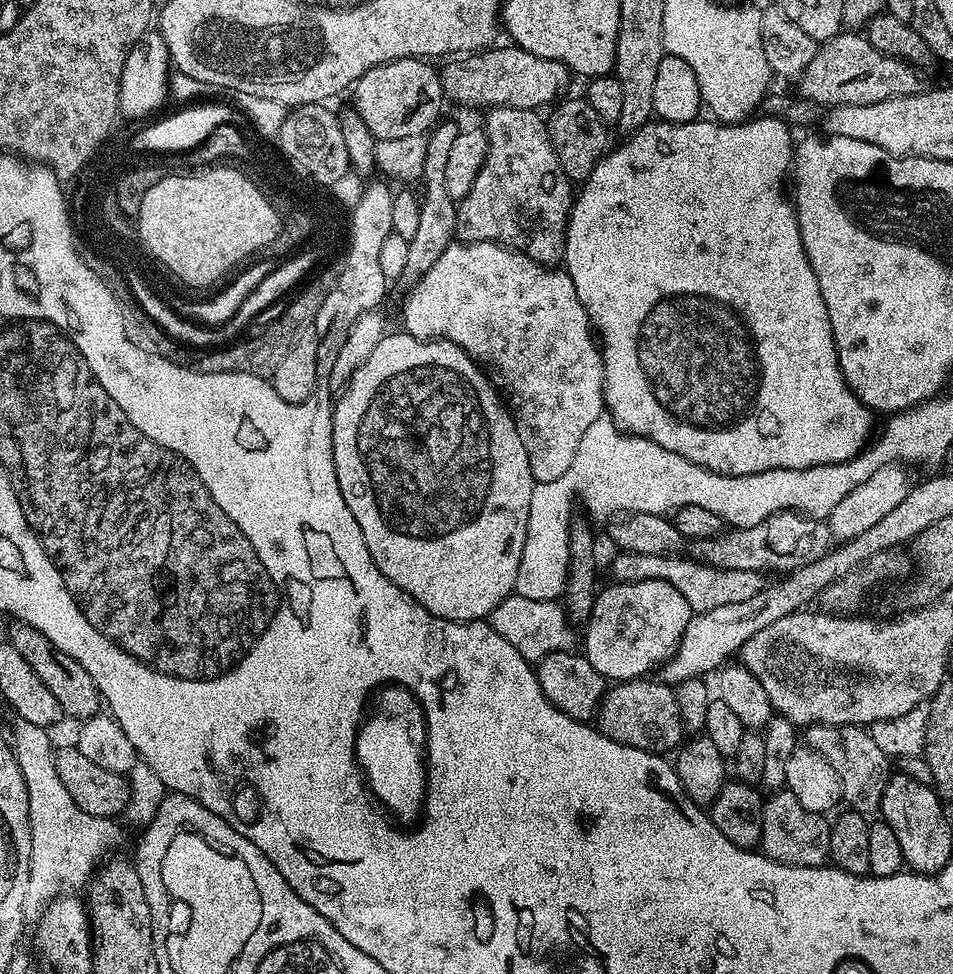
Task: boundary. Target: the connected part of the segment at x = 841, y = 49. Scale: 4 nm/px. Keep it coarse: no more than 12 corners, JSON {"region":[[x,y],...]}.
{"region":[[867,35],[817,47],[799,95],[866,106],[925,91],[921,69]]}

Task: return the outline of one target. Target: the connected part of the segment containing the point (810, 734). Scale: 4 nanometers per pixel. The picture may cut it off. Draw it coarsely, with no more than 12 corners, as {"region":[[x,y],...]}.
{"region":[[809,724],[802,740],[834,768],[851,811],[879,809],[890,758],[867,727]]}

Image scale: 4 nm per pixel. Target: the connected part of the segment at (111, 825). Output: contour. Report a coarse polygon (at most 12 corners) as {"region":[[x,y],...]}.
{"region":[[22,718],[10,743],[26,782],[35,926],[56,897],[85,889],[119,842],[54,768],[51,733]]}

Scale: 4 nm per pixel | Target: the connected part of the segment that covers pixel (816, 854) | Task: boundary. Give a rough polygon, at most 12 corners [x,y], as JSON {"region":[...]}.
{"region":[[789,790],[764,800],[758,845],[774,862],[829,863],[825,813]]}

